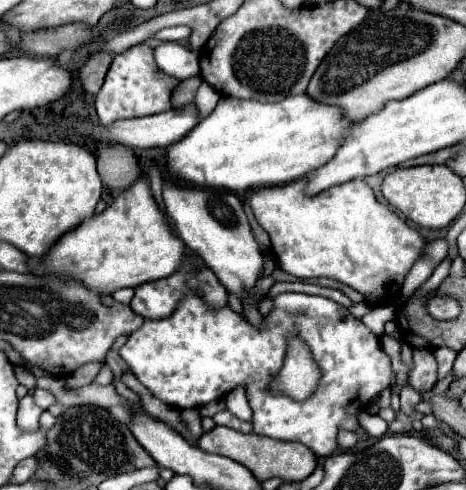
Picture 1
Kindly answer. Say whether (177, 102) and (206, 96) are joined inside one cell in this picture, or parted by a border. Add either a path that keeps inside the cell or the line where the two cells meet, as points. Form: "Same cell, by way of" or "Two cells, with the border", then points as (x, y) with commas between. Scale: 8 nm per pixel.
Two cells, with the border (195, 103), (196, 92), (198, 91), (198, 88), (203, 84), (203, 82)

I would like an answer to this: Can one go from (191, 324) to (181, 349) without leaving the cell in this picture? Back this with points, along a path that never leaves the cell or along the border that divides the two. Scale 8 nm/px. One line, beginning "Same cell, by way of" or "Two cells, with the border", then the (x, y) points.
Same cell, by way of (197, 335), (188, 354)

